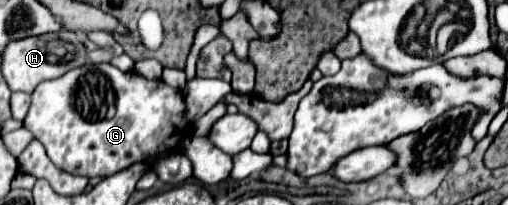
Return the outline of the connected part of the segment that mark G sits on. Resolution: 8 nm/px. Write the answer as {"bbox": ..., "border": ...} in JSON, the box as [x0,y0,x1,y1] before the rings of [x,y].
{"bbox":[24,63,188,177],"border":[[[88,63],[62,77],[42,81],[32,91],[24,127],[42,141],[56,167],[74,175],[108,177],[136,161],[150,165],[164,151],[176,151],[188,133],[182,113],[182,91],[168,87],[164,81],[150,81],[134,71],[124,73],[112,63]]]}

